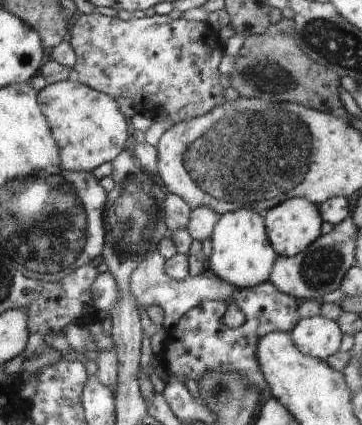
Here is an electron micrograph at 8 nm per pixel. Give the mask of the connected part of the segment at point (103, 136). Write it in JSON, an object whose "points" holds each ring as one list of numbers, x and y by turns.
{"points":[[75,78,47,84,39,93,40,109,48,120,48,124,56,141,60,153,60,164,63,169,70,172,92,172,102,163,112,162,127,143,127,121,119,110,114,97,88,88]]}

